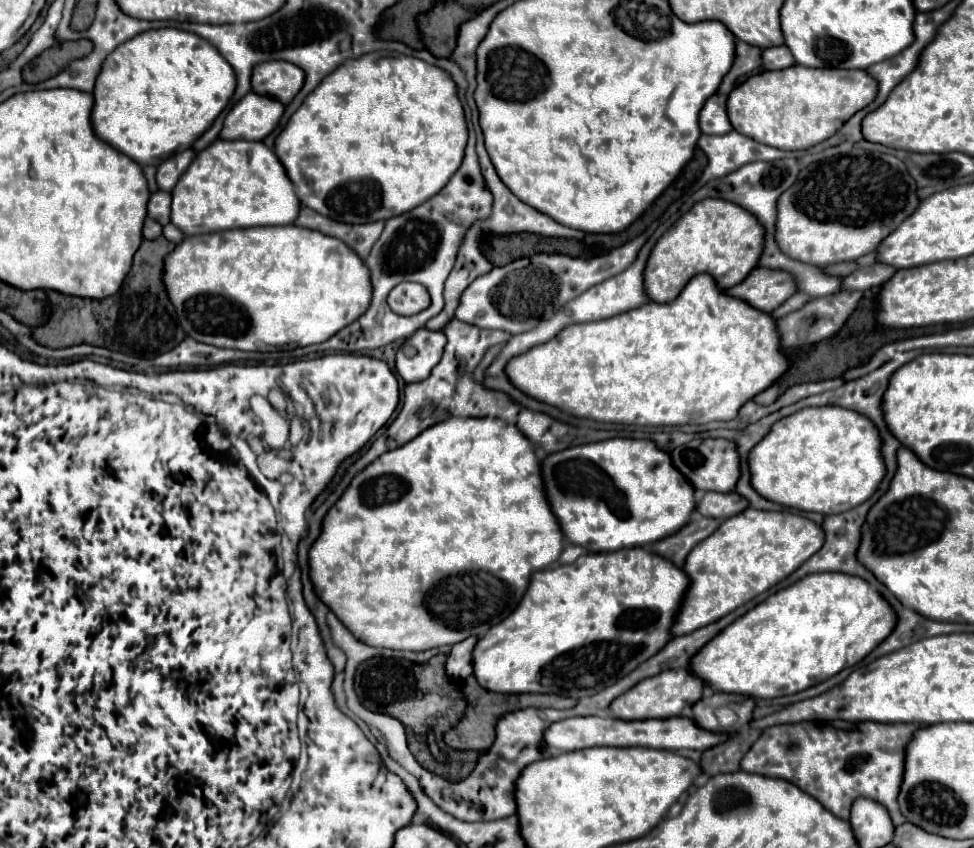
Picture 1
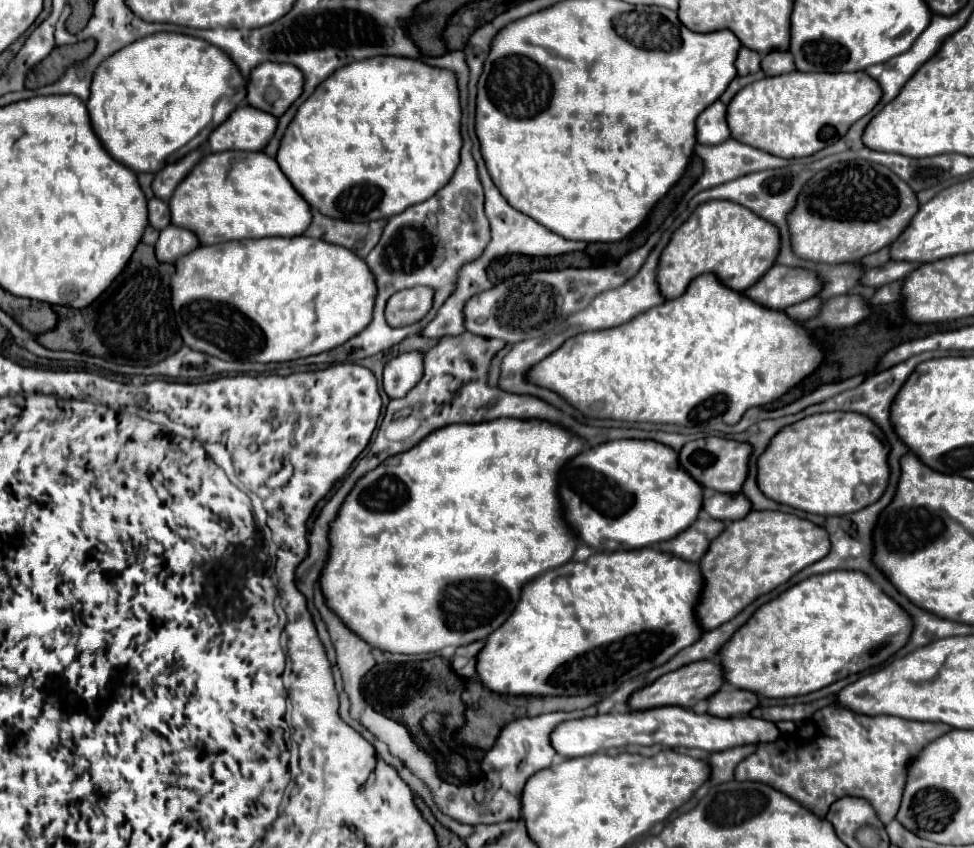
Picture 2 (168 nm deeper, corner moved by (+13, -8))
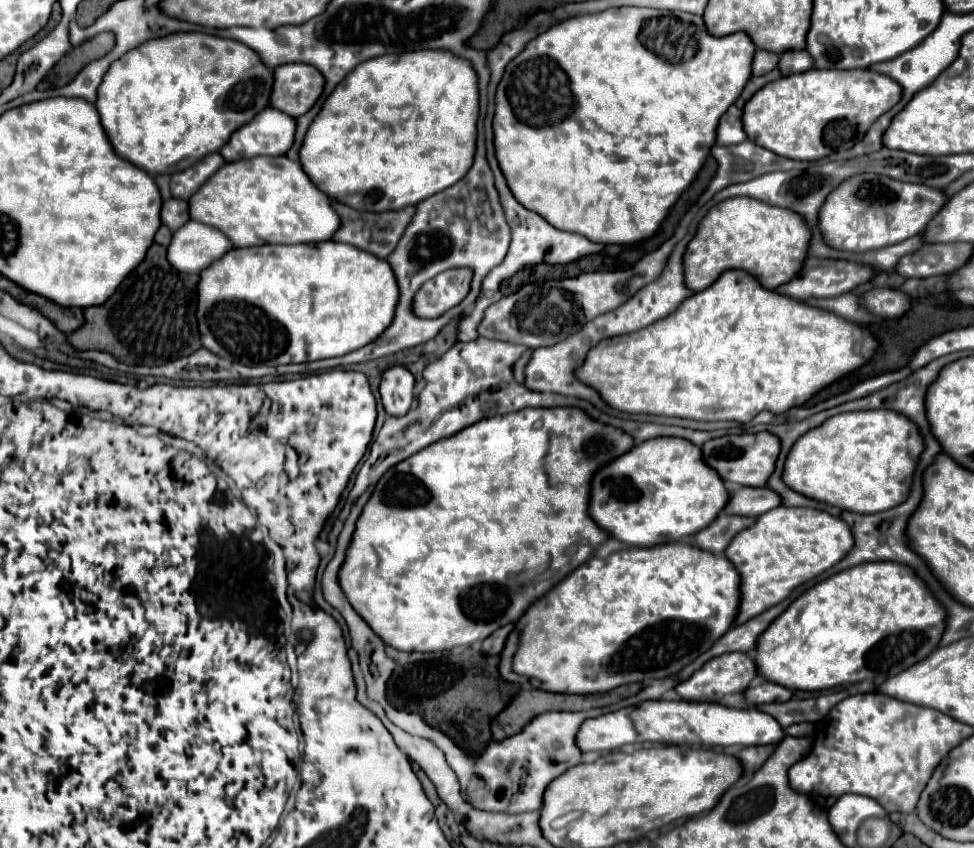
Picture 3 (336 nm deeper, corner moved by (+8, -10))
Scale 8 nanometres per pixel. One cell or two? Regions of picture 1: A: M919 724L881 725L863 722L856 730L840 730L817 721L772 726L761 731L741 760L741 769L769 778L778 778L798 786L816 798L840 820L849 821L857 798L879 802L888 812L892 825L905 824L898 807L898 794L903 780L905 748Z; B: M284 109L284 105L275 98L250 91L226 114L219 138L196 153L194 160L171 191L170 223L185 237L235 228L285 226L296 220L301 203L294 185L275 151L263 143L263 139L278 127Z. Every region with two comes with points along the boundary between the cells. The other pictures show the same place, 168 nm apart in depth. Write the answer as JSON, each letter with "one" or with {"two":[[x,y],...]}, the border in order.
{"A":"one","B":{"two":[[219,138],[241,139],[262,141]]}}

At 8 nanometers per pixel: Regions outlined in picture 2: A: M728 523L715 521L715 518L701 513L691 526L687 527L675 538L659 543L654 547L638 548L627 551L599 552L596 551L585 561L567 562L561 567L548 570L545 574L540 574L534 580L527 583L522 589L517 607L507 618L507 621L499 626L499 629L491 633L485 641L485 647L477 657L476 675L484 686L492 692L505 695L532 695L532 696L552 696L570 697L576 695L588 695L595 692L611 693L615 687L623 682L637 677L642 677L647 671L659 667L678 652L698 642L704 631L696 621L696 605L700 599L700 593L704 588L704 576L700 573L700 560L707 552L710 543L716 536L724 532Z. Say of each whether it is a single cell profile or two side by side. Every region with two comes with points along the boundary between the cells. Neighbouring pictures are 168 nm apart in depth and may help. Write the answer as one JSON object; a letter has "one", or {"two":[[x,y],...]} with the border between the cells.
{"A":{"two":[[656,547],[684,560],[699,563]]}}

